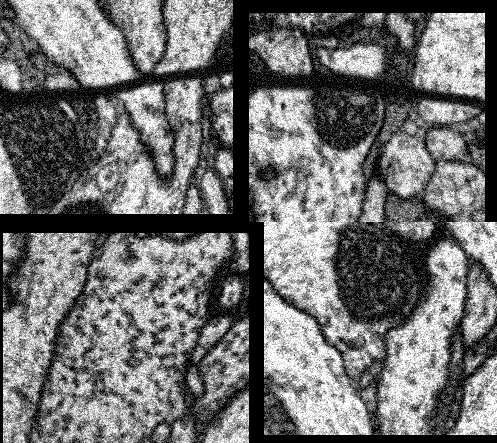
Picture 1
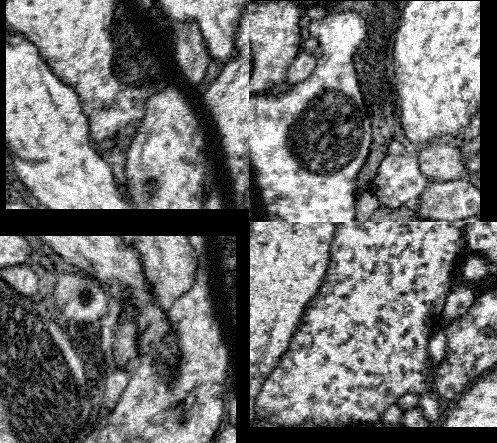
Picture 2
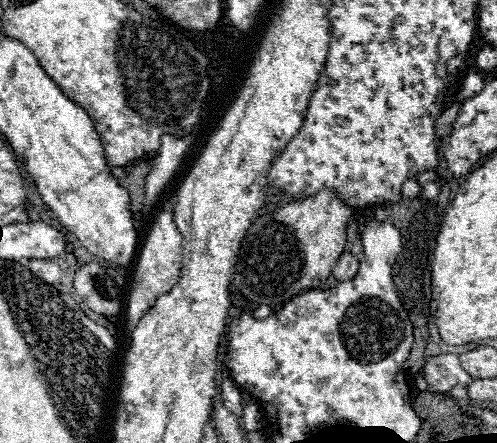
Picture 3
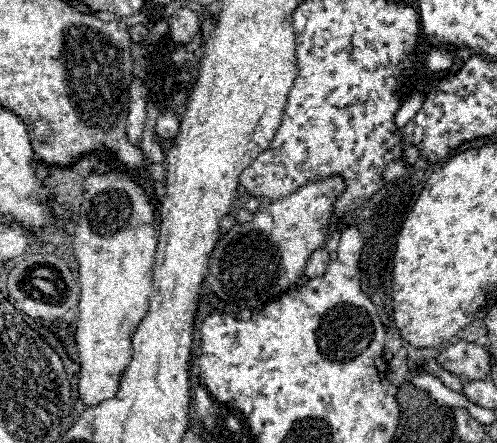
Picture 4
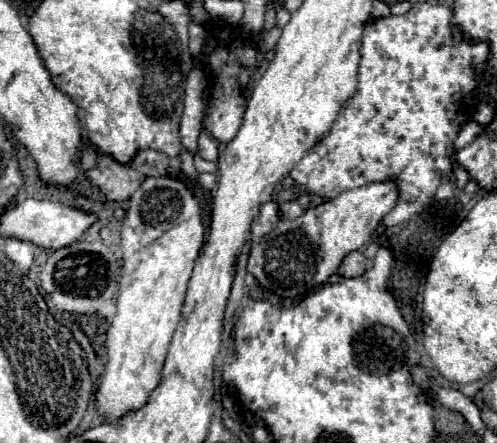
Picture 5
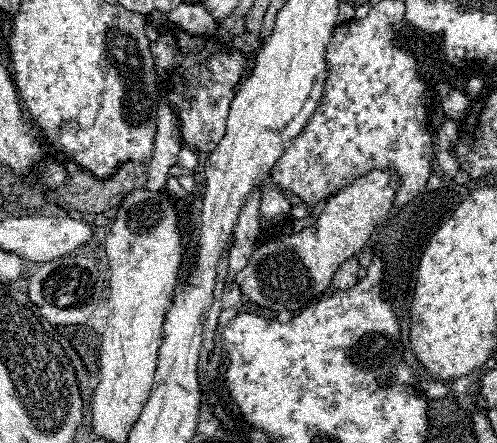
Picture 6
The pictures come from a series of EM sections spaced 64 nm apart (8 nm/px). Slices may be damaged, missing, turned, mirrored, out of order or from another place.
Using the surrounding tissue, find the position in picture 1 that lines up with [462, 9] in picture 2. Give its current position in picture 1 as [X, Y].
[477, 44]

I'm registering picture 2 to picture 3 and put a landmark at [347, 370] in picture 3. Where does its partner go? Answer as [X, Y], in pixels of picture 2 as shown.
[300, 182]

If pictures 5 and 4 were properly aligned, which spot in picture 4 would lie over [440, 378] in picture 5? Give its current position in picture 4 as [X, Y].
[404, 351]

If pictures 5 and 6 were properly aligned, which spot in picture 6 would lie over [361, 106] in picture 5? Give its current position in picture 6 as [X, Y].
[337, 110]

